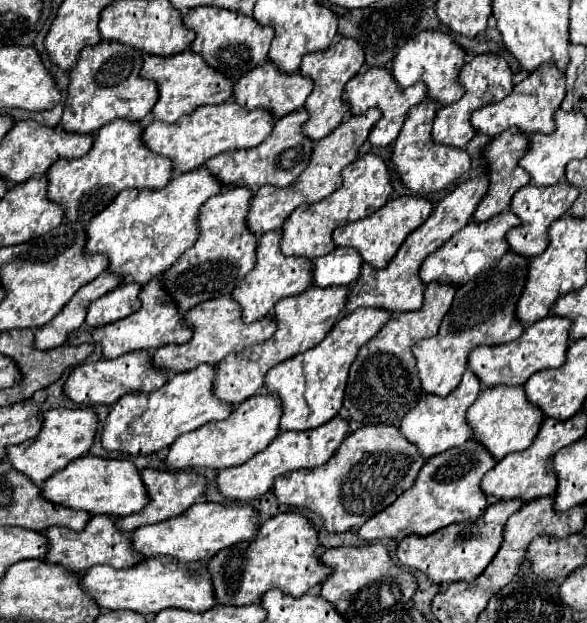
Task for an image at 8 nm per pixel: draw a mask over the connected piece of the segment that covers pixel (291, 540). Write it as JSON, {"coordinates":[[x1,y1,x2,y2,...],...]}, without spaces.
{"coordinates":[[294,512,278,514,264,524,260,524,256,538,250,542,234,544,232,548,220,550,210,562,206,564,208,574,212,578,214,600,222,606,246,606,258,602,260,594,268,590,280,590,288,596,302,596,316,584,320,584,328,574,328,566,322,566,314,550,318,548,316,530,312,524]]}

